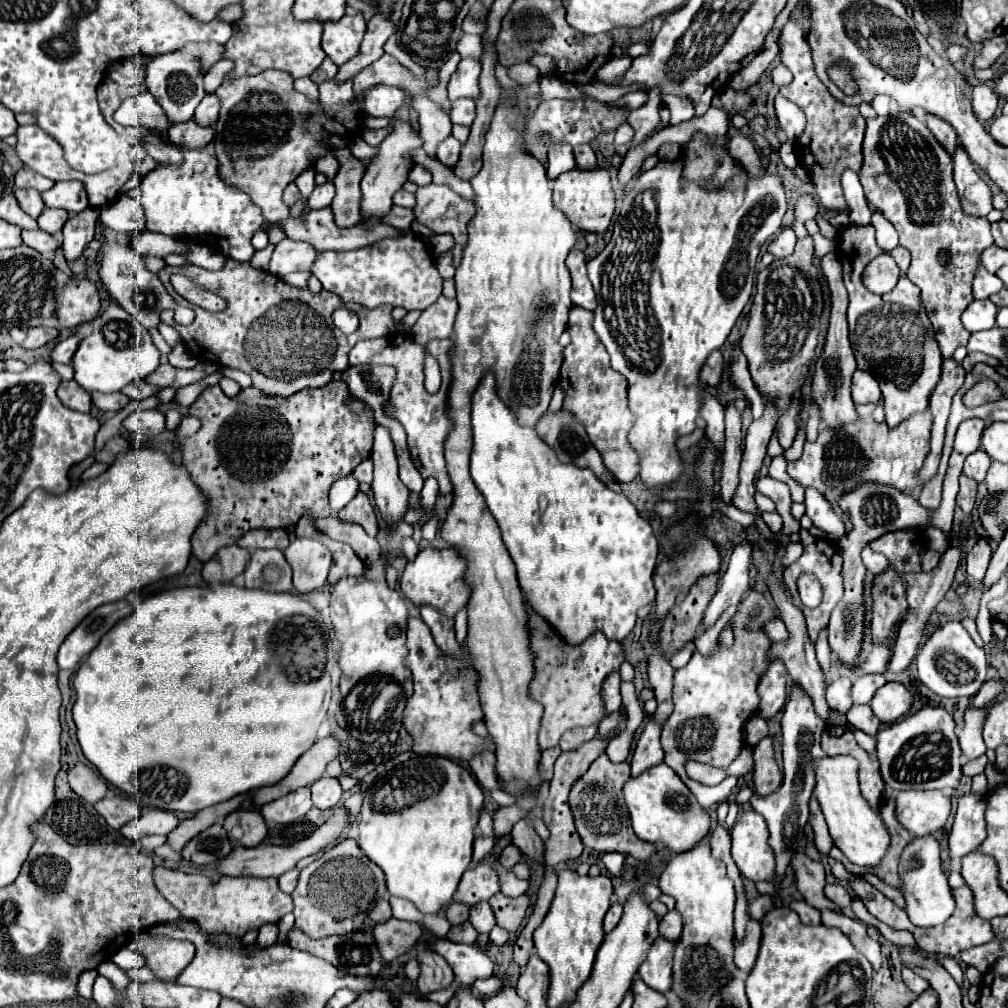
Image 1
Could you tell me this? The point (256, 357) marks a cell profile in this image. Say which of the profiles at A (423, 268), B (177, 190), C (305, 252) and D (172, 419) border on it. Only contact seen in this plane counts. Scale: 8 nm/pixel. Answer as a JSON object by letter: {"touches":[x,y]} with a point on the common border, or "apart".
{"A":{"touches":[367,307]},"B":{"touches":[238,260]},"C":{"touches":[275,274]},"D":"apart"}

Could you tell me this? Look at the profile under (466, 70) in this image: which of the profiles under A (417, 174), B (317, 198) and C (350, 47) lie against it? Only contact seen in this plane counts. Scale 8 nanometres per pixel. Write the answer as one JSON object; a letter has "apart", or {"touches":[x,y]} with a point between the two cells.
{"A":"apart","B":"apart","C":"apart"}

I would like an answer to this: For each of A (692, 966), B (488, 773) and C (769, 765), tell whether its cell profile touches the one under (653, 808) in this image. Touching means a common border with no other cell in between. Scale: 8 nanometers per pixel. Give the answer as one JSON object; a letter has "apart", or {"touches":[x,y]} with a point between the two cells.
{"A":{"touches":[688,848]},"B":"apart","C":"apart"}

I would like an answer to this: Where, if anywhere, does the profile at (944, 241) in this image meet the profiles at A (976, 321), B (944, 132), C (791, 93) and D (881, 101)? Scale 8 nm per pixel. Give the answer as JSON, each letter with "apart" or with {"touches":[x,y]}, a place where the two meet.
{"A":{"touches":[961,315]},"B":{"touches":[937,141]},"C":{"touches":[861,145]},"D":{"touches":[887,115]}}

